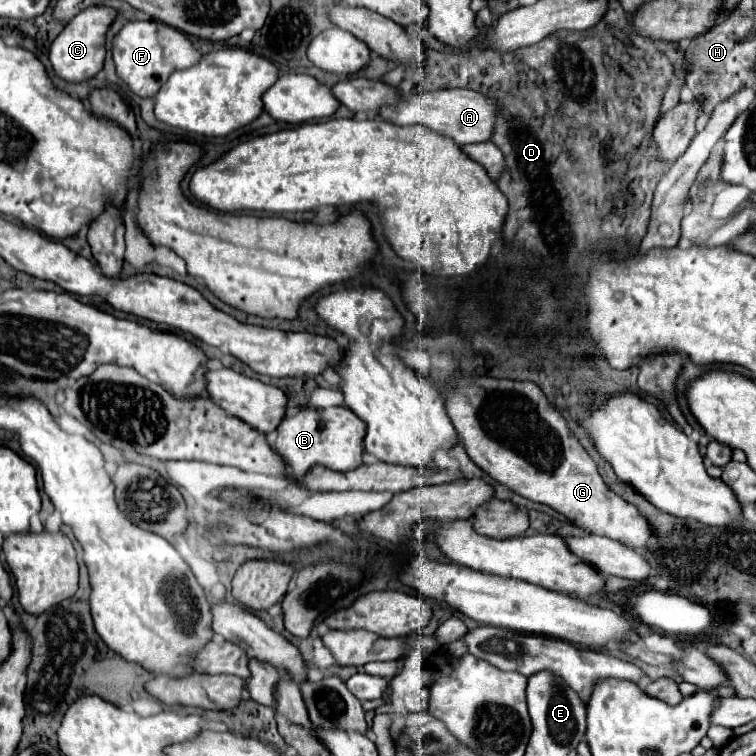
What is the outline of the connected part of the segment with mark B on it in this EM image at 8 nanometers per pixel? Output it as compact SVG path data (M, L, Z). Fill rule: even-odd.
M346 406L336 408L304 408L294 416L286 416L274 440L274 450L286 460L288 470L294 478L306 474L308 468L314 464L324 464L332 470L346 472L362 466L362 452L364 452L364 422Z

